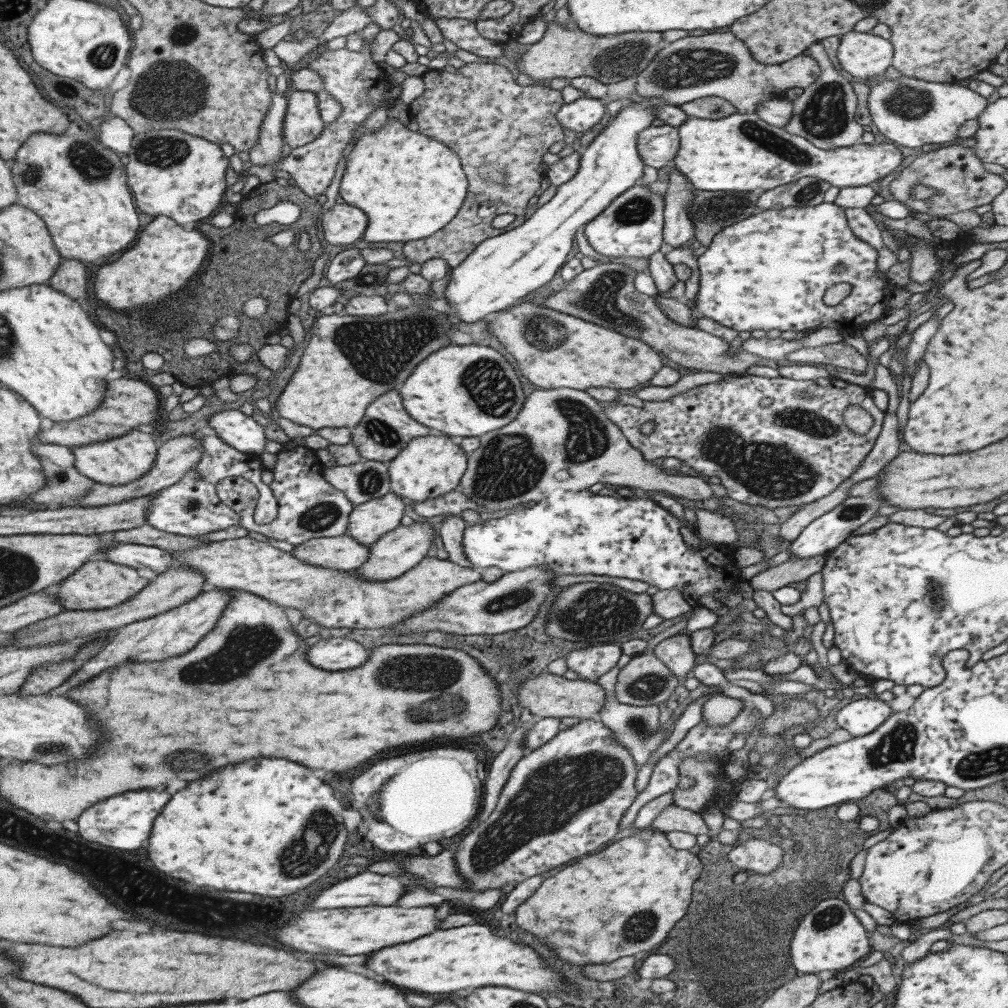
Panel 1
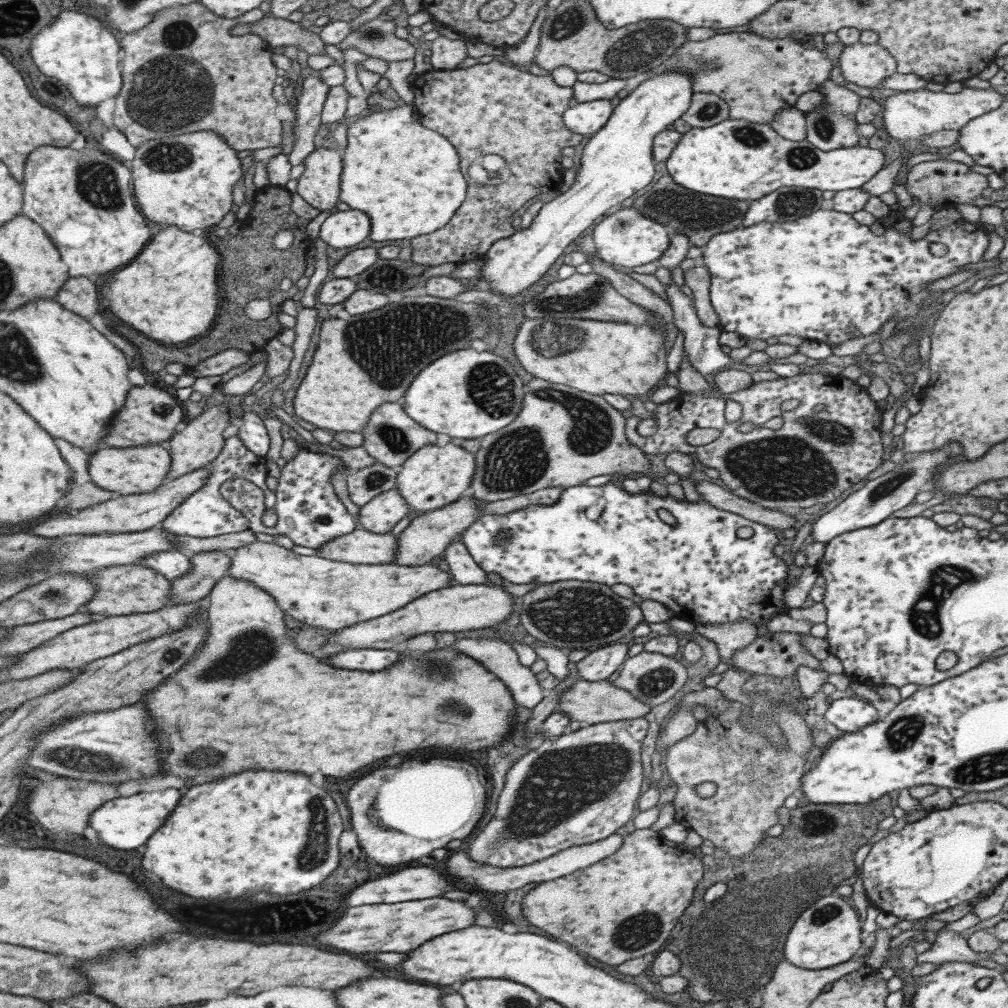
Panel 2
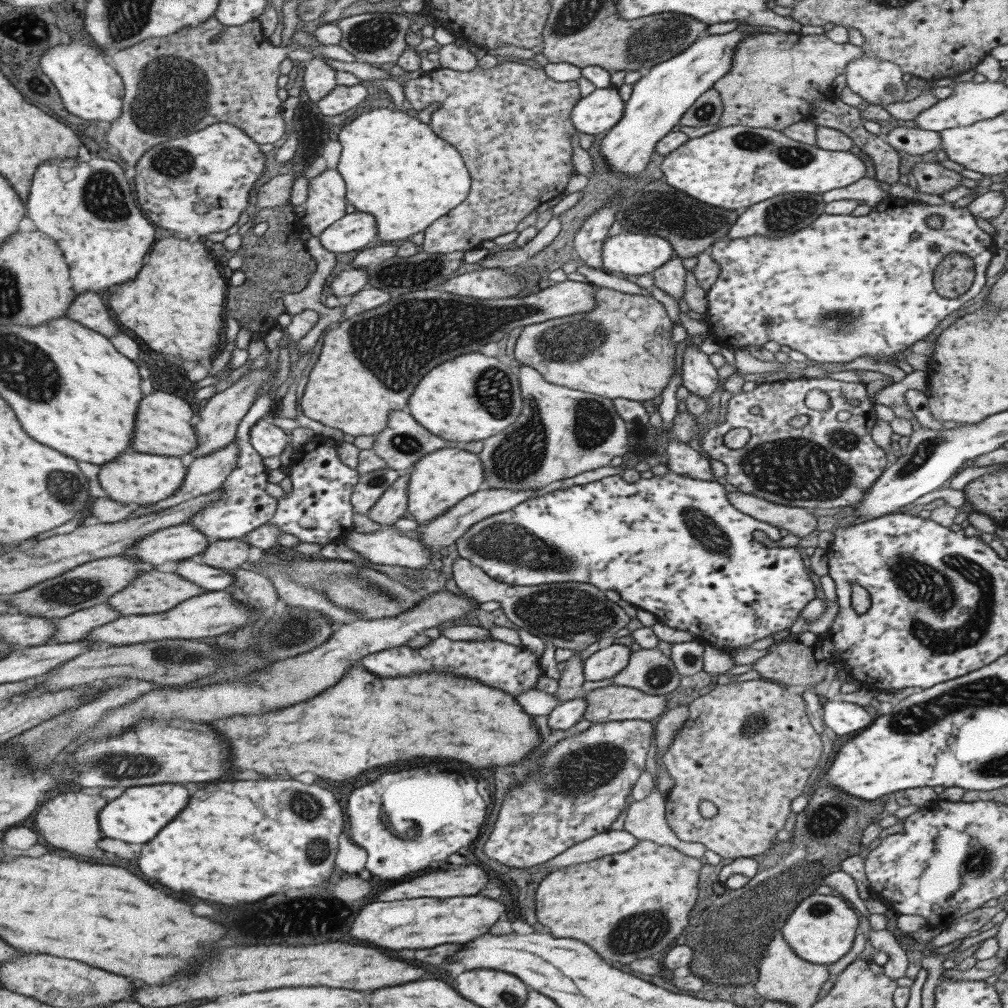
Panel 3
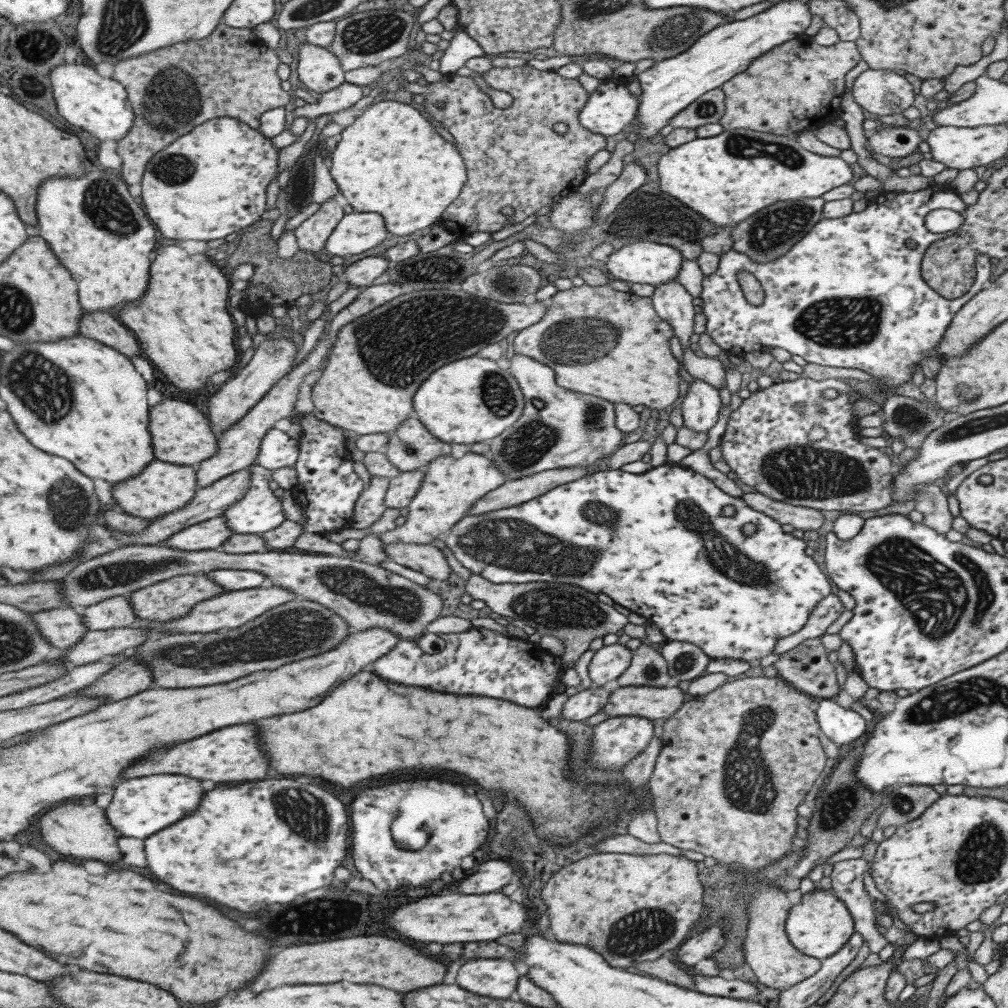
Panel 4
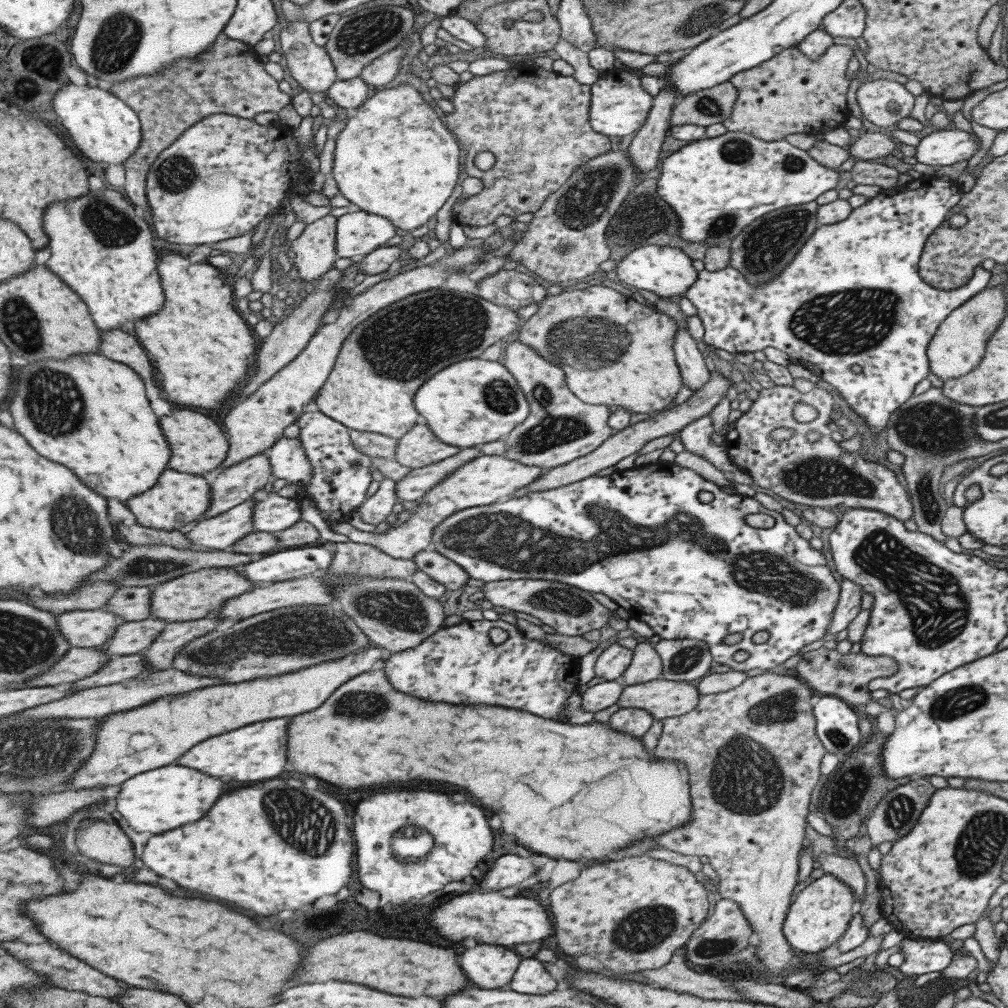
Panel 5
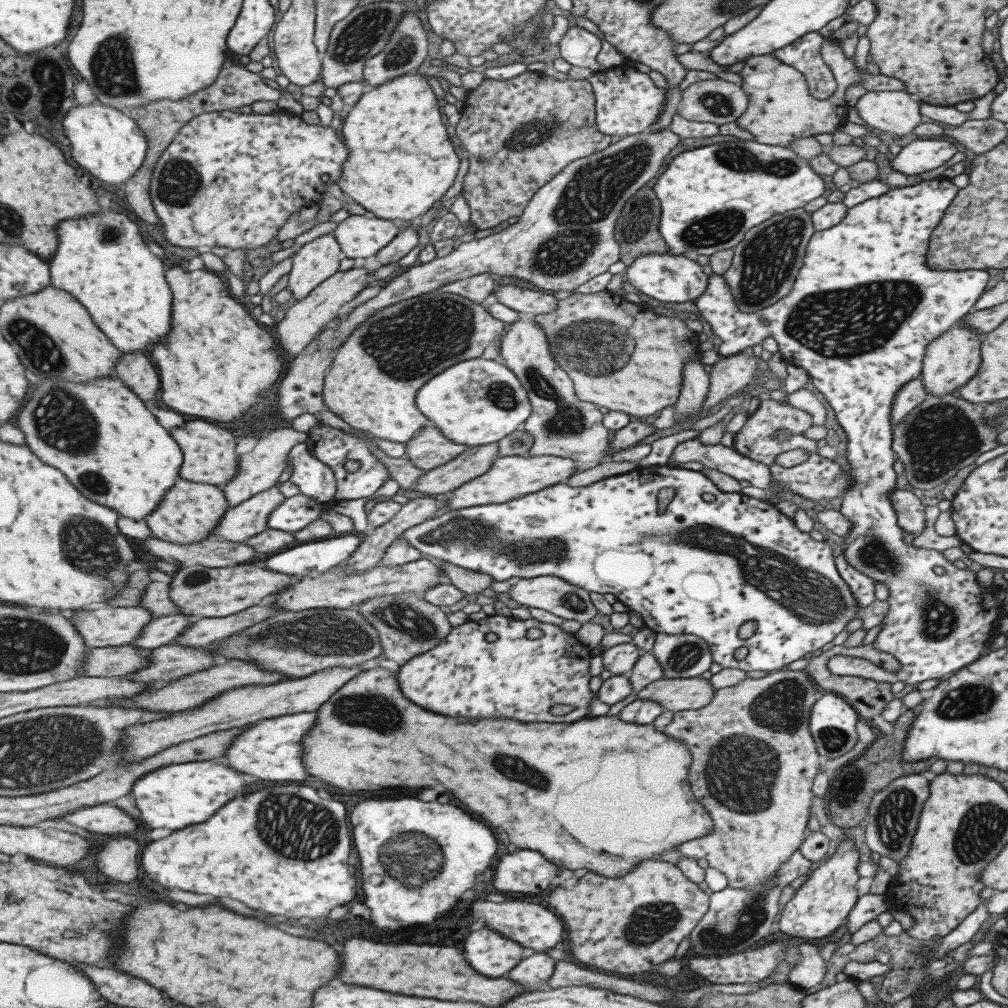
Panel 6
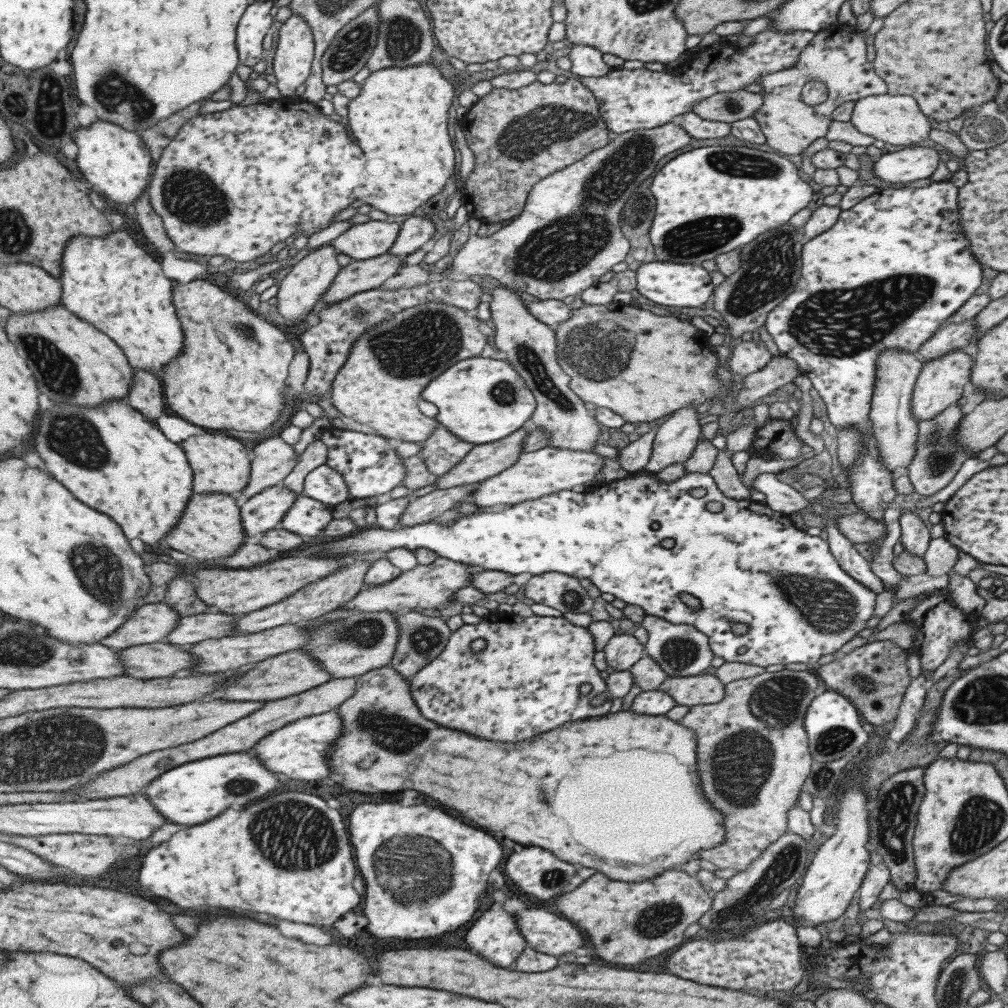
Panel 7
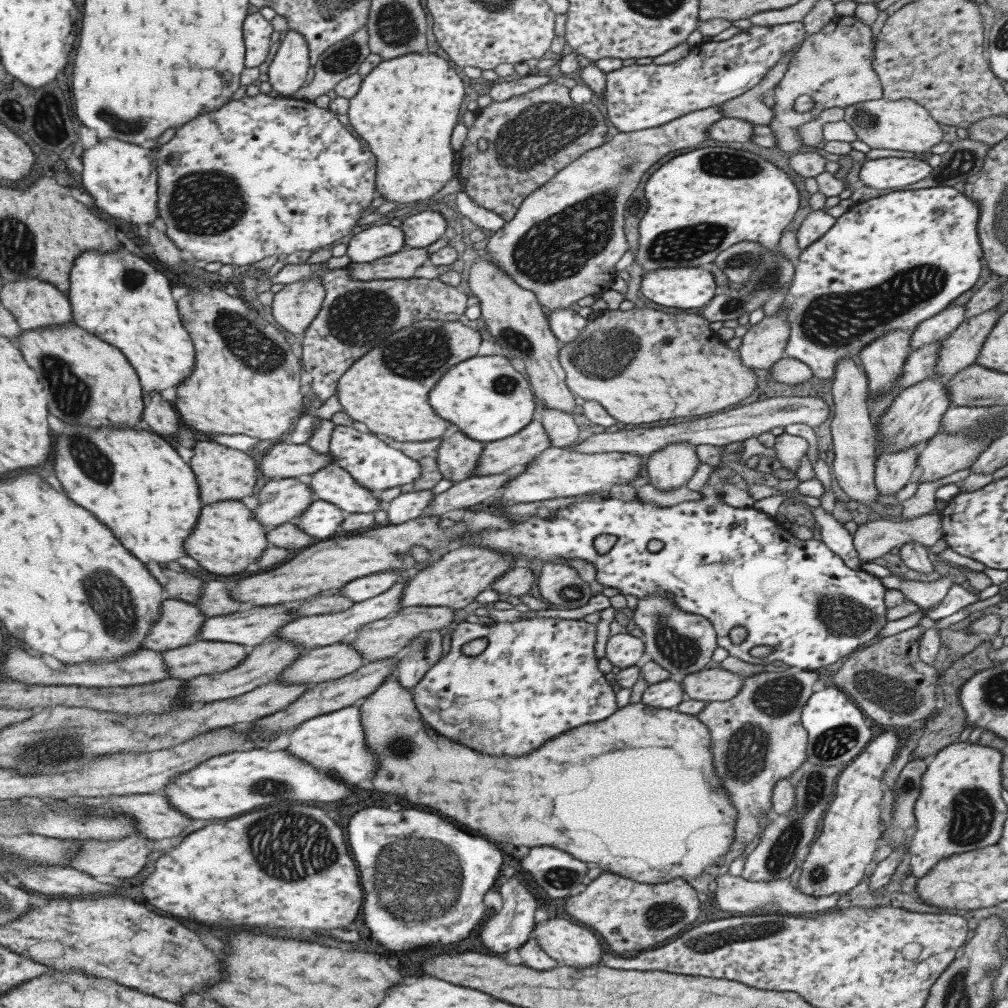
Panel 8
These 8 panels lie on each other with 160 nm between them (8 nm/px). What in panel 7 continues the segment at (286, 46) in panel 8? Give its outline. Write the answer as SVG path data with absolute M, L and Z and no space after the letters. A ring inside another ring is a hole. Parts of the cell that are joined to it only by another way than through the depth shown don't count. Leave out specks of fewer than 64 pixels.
M290 15L282 23L271 68L278 94L288 97L295 94L295 88L308 77L314 42L310 28L301 17Z

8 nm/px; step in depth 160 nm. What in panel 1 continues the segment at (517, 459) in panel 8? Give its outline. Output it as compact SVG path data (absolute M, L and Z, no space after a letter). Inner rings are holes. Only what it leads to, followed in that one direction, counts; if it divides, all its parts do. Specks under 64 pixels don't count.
M391 492L355 505L348 516L346 534L359 544L371 545L400 525L403 508L403 502Z

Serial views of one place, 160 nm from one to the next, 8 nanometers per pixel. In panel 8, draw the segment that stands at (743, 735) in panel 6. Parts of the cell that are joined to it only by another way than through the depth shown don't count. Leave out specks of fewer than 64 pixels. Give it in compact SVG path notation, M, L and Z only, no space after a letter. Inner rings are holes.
M789 667L783 671L771 670L745 676L741 690L729 701L709 702L695 714L709 732L709 746L713 758L712 772L720 780L721 786L727 790L729 800L737 811L734 840L728 858L738 854L758 834L763 834L760 827L764 827L771 816L771 791L777 779L789 778L795 770L806 761L807 732L800 724L800 714L809 695L813 692L813 682L817 680L814 671L805 671L796 667Z

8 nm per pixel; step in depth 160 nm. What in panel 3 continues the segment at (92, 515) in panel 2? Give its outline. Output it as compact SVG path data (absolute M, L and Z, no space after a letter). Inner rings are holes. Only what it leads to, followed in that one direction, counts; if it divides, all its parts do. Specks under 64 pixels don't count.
M235 439L222 449L214 450L206 455L195 457L186 469L186 476L182 486L173 497L165 499L149 507L136 507L131 512L133 517L159 512L163 509L177 506L197 496L205 496L219 489L225 478L233 470L238 457L238 446Z

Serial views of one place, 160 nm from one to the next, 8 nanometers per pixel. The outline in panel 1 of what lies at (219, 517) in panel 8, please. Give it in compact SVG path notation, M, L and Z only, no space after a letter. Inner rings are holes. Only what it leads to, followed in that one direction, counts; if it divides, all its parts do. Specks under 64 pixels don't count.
M139 429L130 430L125 436L112 438L103 442L85 444L72 447L76 456L74 466L77 470L95 480L95 482L110 484L111 486L123 486L141 478L152 468L155 458L155 444L149 433L143 434Z

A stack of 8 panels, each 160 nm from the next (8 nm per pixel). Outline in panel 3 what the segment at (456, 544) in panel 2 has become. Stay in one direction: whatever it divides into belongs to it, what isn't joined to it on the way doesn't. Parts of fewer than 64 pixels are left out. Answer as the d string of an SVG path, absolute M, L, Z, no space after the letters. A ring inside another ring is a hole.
M457 557L452 564L452 578L459 590L476 602L499 602L503 614L529 634L538 636L543 642L551 642L556 648L572 650L572 656L564 663L560 672L558 687L554 694L559 703L580 698L583 684L583 661L579 652L589 644L613 636L617 630L625 627L631 619L615 602L605 599L603 591L593 585L579 582L545 583L540 585L513 586L489 578L472 562Z

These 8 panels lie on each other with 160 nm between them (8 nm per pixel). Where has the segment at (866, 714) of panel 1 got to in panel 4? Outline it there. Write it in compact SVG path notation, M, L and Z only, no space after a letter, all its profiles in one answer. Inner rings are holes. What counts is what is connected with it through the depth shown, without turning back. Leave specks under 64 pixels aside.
M821 699L814 712L820 733L837 746L849 744L865 731L865 719L850 708L841 708L833 699Z

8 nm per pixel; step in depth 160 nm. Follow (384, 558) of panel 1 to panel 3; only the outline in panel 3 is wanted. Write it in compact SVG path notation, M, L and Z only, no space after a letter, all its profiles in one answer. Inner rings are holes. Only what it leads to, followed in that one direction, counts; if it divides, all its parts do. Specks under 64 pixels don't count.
M480 488L477 492L468 494L467 497L457 502L457 505L448 508L441 516L436 516L427 524L417 525L416 529L421 532L422 538L422 541L419 542L431 551L455 544L457 538L459 538L465 530L468 530L473 523L479 522L488 516L493 516L493 514L511 510L516 505L531 498L531 494L535 491L535 489L511 490L508 488Z

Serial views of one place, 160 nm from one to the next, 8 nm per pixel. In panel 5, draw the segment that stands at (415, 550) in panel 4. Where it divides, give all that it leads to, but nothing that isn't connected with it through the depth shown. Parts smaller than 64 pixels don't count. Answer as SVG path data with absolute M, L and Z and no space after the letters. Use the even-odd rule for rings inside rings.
M430 549L413 555L417 570L442 584L446 590L457 590L467 582L468 574L457 563Z

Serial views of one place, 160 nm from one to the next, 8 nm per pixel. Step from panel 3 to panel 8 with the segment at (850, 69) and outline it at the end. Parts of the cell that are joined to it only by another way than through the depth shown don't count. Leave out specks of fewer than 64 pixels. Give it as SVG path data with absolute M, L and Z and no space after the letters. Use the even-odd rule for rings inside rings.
M903 98L901 100L866 100L844 108L842 118L855 133L857 139L865 142L869 148L883 150L901 150L901 152L928 152L931 146L939 144L941 128L924 106Z

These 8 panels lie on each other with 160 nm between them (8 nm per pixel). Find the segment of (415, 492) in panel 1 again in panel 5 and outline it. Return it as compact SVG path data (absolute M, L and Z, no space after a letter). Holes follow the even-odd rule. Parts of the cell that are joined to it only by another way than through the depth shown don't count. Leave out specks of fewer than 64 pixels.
M480 454L477 458L460 464L460 467L456 468L447 478L442 478L439 484L431 487L431 490L419 499L418 505L411 510L414 513L409 520L387 532L365 532L355 529L346 522L337 522L336 525L331 525L329 528L337 534L347 536L351 542L374 546L391 558L412 560L414 554L430 548L430 536L433 527L438 522L450 514L455 514L458 510L473 506L487 506L511 499L515 490L524 488L544 471L546 468L527 466L501 455Z

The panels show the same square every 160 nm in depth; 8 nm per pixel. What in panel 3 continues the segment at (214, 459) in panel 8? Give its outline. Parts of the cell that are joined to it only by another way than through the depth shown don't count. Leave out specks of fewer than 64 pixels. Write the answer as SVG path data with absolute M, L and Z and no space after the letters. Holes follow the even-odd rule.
M161 390L146 394L138 406L137 426L134 426L133 441L130 450L143 454L161 456L185 456L197 446L197 437L193 422L195 416L189 404L173 393Z

